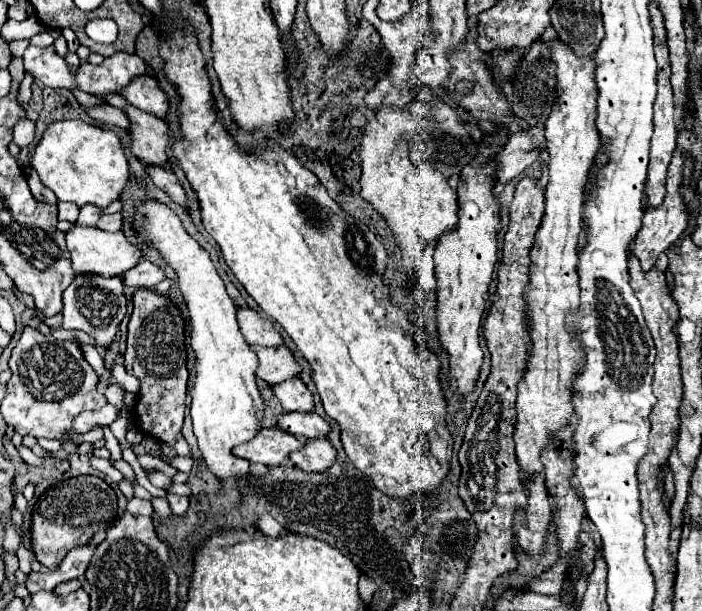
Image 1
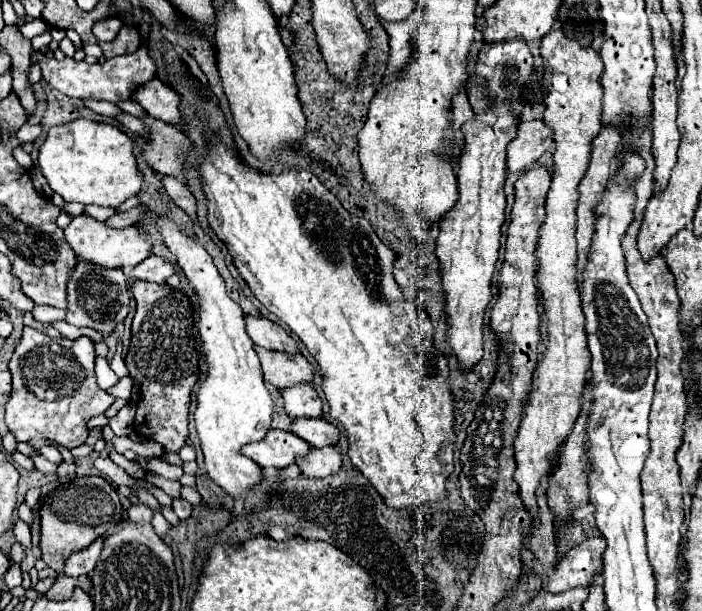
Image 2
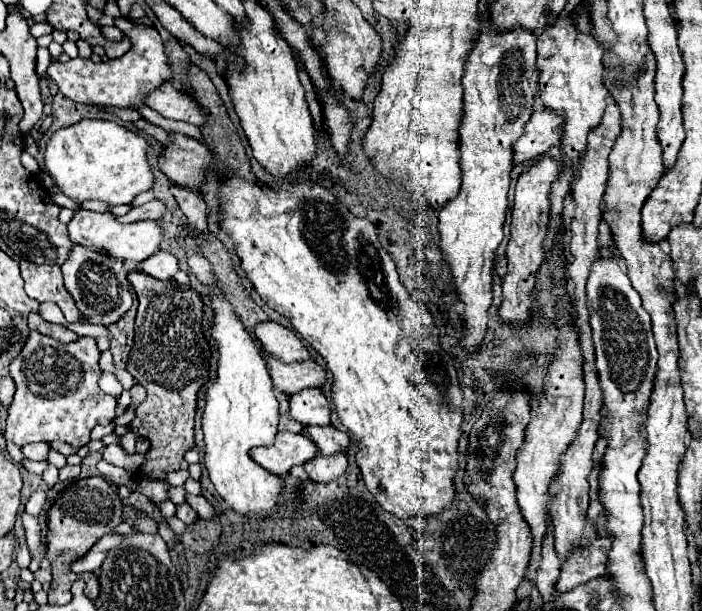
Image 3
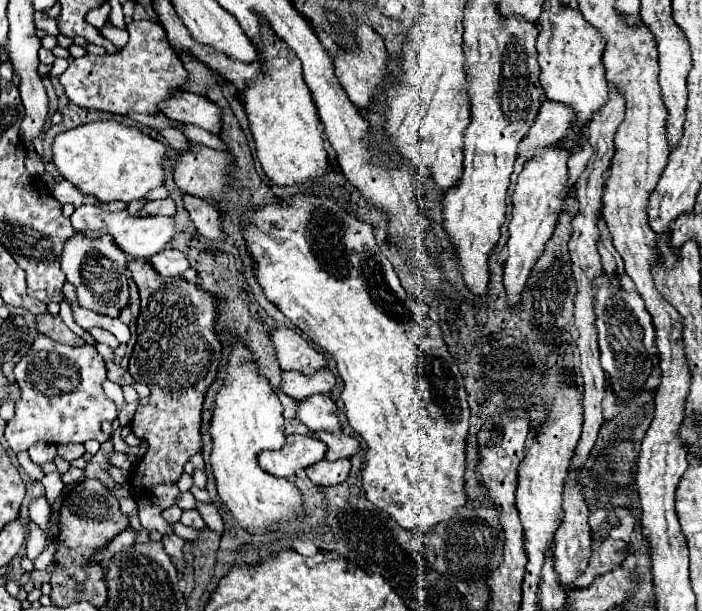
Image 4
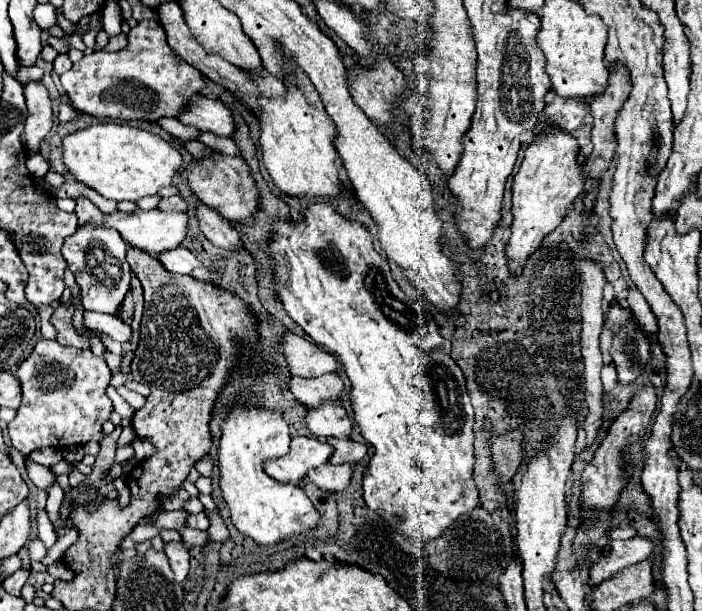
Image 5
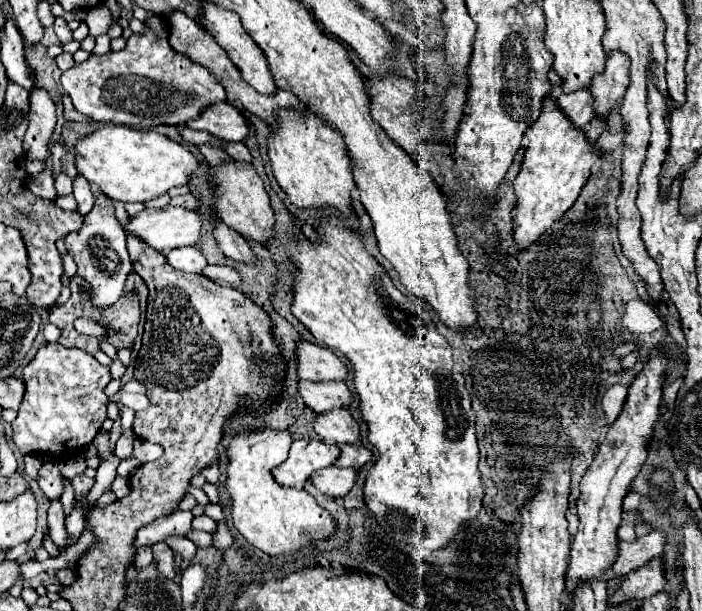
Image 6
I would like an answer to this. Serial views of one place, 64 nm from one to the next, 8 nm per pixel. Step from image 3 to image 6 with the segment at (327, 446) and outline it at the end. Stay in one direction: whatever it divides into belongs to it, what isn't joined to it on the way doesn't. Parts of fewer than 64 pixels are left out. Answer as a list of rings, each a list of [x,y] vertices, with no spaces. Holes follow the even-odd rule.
[[[342,444],[340,450],[342,450],[342,454],[340,454],[340,458],[336,460],[336,466],[340,466],[340,468],[354,468],[354,470],[358,470],[358,468],[362,468],[366,462],[372,460],[372,452],[370,452],[368,448],[364,448],[364,446]]]

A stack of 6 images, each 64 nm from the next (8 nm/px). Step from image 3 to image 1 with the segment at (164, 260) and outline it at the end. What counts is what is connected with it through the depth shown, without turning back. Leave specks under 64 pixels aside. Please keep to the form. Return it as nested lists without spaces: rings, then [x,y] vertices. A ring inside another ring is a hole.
[[[140,260],[122,278],[124,278],[126,292],[130,294],[128,288],[150,288],[150,286],[156,286],[158,282],[162,282],[166,278],[166,272],[160,266],[156,266],[154,262],[150,262],[150,260]]]

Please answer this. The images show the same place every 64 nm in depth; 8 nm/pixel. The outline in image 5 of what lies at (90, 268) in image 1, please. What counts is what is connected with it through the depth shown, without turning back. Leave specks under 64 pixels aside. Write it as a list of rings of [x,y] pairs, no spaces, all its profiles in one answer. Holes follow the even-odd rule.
[[[78,198],[76,204],[76,214],[78,214],[78,222],[88,224],[88,222],[96,222],[96,224],[106,224],[116,228],[124,242],[130,246],[136,246],[140,250],[146,250],[150,254],[160,254],[164,250],[172,250],[178,248],[186,236],[188,236],[188,214],[186,212],[164,212],[164,210],[136,210],[136,212],[118,212],[118,214],[102,214],[88,198]]]

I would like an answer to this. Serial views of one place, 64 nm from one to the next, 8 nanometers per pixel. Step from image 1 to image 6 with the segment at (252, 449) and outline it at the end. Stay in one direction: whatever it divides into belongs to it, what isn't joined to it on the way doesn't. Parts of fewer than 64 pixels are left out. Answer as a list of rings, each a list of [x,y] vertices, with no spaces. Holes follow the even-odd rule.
[[[294,440],[290,456],[272,470],[276,482],[284,488],[302,488],[312,472],[328,468],[340,456],[340,448],[322,440]]]

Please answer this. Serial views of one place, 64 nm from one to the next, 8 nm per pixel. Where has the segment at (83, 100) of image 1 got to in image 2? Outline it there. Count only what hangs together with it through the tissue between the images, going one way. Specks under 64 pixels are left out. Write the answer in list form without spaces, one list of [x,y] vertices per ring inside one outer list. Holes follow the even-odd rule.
[[[84,100],[84,104],[98,112],[98,114],[104,114],[104,116],[120,116],[122,110],[116,106],[116,104],[110,104],[110,102],[98,102],[98,100]]]

